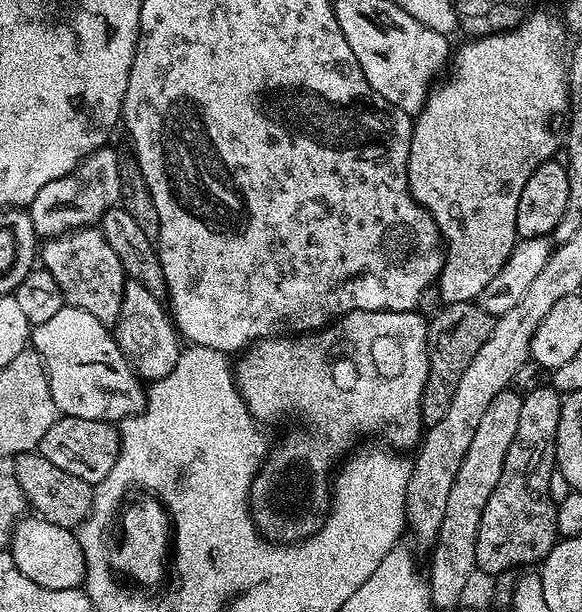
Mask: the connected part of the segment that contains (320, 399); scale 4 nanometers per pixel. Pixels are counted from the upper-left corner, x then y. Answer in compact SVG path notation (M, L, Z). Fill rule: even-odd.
M354 311L310 333L259 338L239 354L240 362L234 365L236 386L257 422L265 423L279 413L296 413L305 425L269 452L252 481L250 508L263 537L291 543L311 537L320 528L330 505L332 461L339 462L353 448L355 437L379 439L396 451L419 446L425 428L422 395L428 378L428 321L423 315L420 311Z

